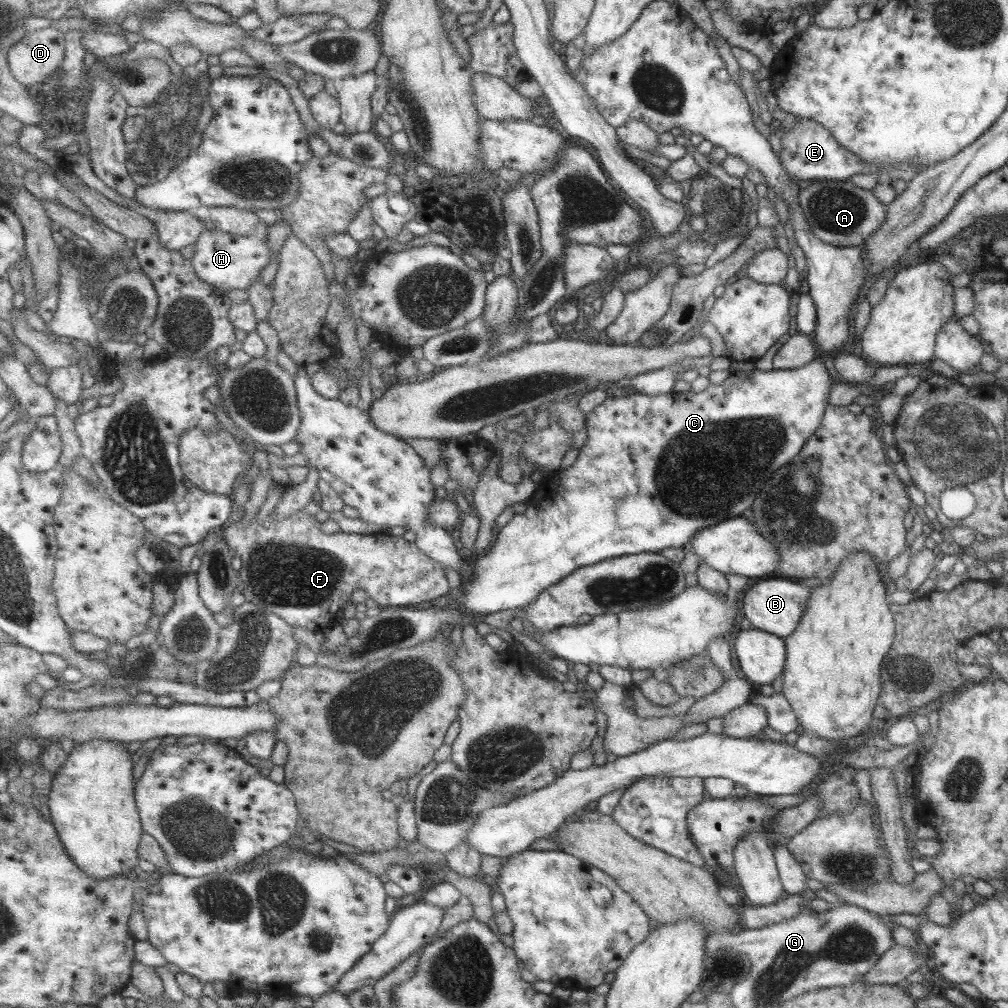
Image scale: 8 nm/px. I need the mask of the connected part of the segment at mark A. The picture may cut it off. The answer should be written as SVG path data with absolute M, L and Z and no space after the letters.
M820 180L810 181L798 190L798 205L802 210L802 217L808 226L808 232L821 242L840 246L861 245L864 240L874 233L882 222L885 222L886 205L881 204L870 190L859 188L849 180Z

